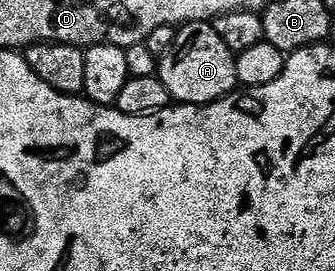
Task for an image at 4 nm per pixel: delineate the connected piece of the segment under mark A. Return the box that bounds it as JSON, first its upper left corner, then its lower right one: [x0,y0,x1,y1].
[156,20,239,104]

